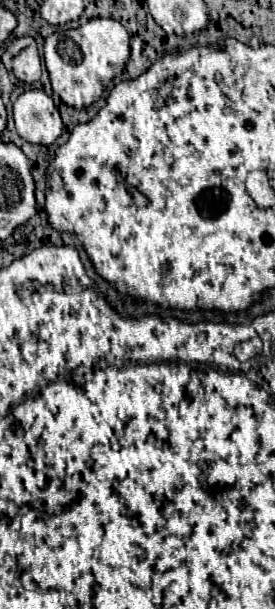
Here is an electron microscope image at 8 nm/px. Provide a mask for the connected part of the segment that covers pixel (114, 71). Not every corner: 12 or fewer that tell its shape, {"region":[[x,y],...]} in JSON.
{"region":[[90,18],[44,40],[52,90],[94,104],[130,56],[112,18]]}

